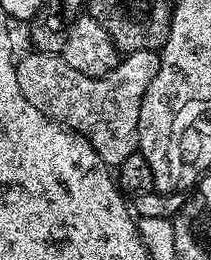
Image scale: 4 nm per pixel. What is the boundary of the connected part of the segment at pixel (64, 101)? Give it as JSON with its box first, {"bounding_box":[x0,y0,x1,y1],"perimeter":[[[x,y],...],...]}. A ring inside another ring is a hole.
{"bounding_box":[16,50,160,168],"perimeter":[[[131,50],[119,61],[116,69],[102,78],[84,76],[84,72],[76,72],[76,68],[68,68],[68,64],[57,54],[29,53],[17,59],[16,80],[20,84],[20,92],[24,92],[24,100],[28,100],[32,108],[44,112],[44,116],[59,122],[66,129],[81,134],[92,144],[92,148],[102,157],[102,161],[111,168],[117,168],[124,159],[138,150],[140,104],[144,100],[148,84],[152,84],[152,76],[156,76],[160,68],[159,51]]]}

